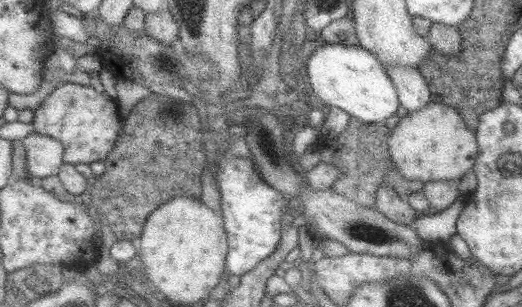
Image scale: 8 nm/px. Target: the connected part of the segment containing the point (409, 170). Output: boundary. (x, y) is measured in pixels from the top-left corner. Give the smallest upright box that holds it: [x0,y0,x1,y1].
[389,102,479,184]

